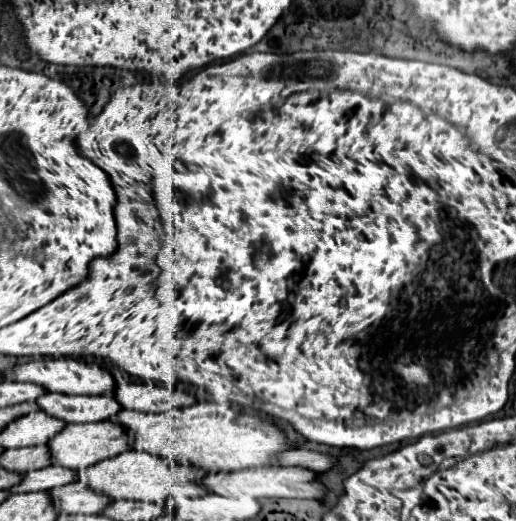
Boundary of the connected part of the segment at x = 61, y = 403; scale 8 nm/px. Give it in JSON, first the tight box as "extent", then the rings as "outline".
{"extent":[36,393,122,423],"outline":[[[44,393],[36,401],[40,411],[56,417],[64,423],[92,423],[106,421],[122,407],[110,395],[62,395],[62,393]]]}

